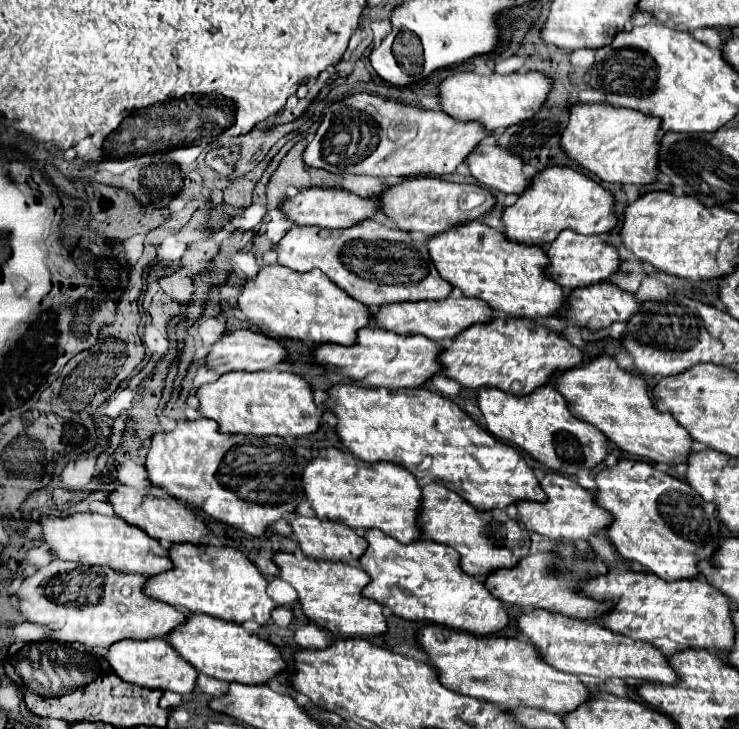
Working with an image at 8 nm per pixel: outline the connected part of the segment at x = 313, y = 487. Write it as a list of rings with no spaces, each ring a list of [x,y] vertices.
[[[334,447],[322,449],[304,469],[304,493],[322,521],[340,521],[352,529],[380,529],[400,543],[420,539],[420,483],[406,469],[392,463],[376,463],[376,467],[372,467],[348,451]]]

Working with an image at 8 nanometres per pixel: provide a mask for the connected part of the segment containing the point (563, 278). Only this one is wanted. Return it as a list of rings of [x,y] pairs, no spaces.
[[[566,229],[558,235],[556,243],[552,243],[548,247],[548,257],[550,257],[548,275],[556,283],[562,283],[564,291],[572,291],[574,287],[588,287],[594,283],[608,281],[610,275],[614,275],[620,269],[620,253],[614,245],[606,243],[602,237],[596,237],[596,235],[584,237],[572,229]]]

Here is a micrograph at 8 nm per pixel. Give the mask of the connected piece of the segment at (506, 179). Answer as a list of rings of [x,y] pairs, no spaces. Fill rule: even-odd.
[[[482,143],[472,151],[466,165],[482,185],[502,193],[522,195],[532,185],[532,177],[522,171],[524,159],[502,147]]]

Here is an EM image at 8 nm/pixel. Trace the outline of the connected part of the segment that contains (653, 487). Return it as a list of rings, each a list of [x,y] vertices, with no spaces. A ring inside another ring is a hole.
[[[620,459],[616,467],[602,469],[596,475],[596,483],[596,503],[614,515],[608,539],[624,559],[646,565],[666,581],[702,575],[698,563],[712,561],[722,539],[722,523],[714,503],[704,501],[688,483],[670,477],[646,461]]]

